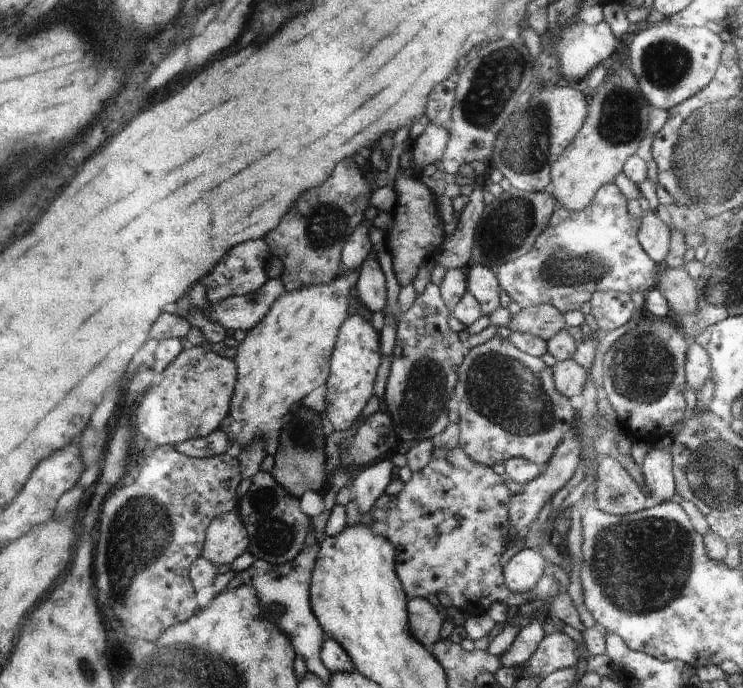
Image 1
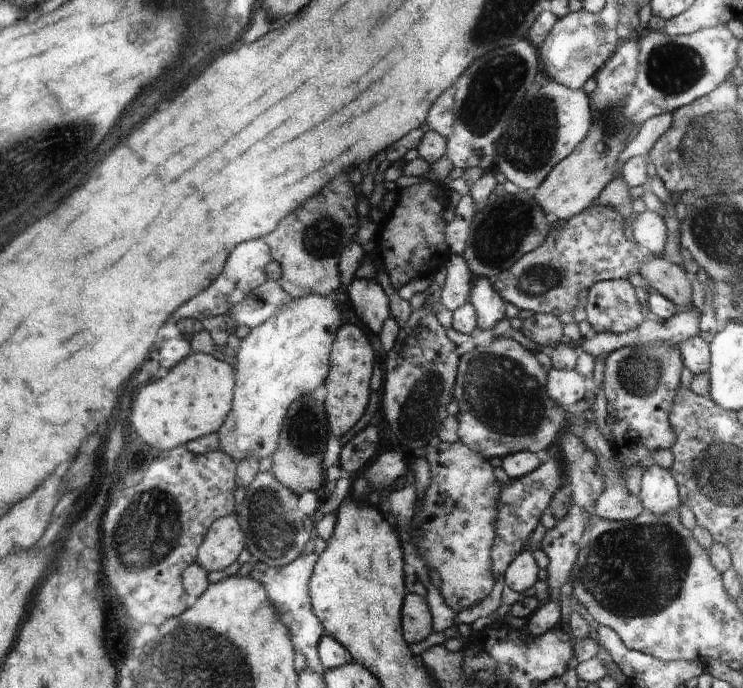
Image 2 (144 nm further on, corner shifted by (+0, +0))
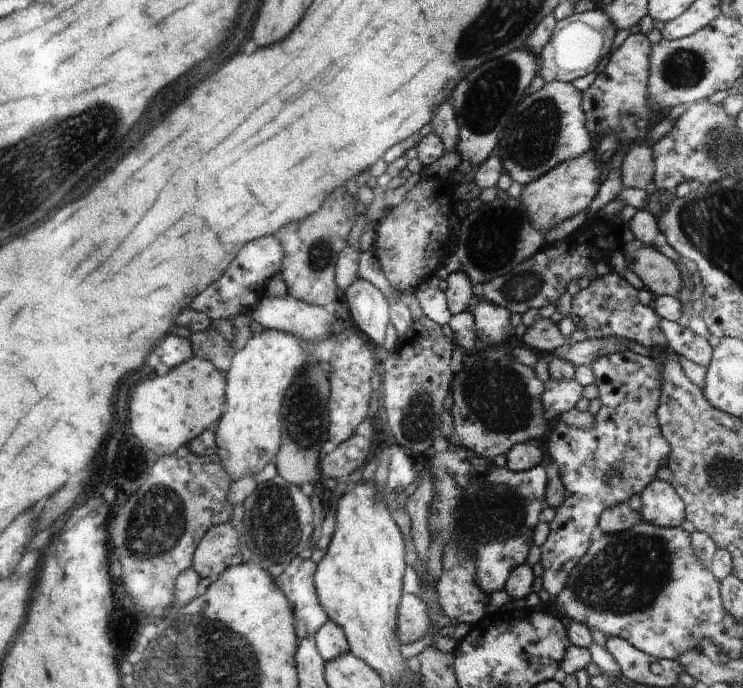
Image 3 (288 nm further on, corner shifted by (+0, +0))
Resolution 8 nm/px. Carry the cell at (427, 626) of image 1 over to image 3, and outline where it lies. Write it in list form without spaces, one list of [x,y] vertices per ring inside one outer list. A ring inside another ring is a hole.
[[[407,594],[403,596],[401,604],[401,624],[399,634],[403,644],[413,644],[425,636],[429,630],[429,606],[421,596]]]

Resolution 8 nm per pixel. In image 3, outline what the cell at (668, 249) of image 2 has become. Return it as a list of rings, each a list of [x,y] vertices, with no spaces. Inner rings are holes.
[[[677,254],[677,258],[673,260],[673,264],[675,264],[677,272],[679,272],[679,278],[681,278],[683,290],[685,290],[685,298],[681,298],[681,300],[683,300],[683,304],[681,304],[681,316],[683,316],[685,322],[687,322],[685,328],[687,328],[689,332],[701,336],[703,340],[707,340],[707,336],[711,336],[711,334],[709,334],[709,330],[707,330],[707,326],[705,326],[701,314],[697,314],[697,312],[693,310],[693,300],[691,300],[691,298],[693,298],[693,292],[695,292],[695,284],[693,284],[693,280],[691,280],[691,272],[687,270],[683,256],[679,256],[679,254]]]

